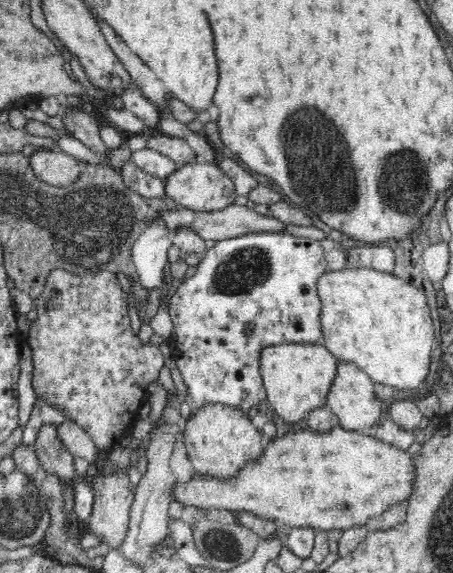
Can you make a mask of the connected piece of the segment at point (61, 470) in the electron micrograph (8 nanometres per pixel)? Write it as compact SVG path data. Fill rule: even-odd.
M55 425L41 426L33 446L41 466L58 476L65 485L78 477L74 469L74 455L58 439Z

